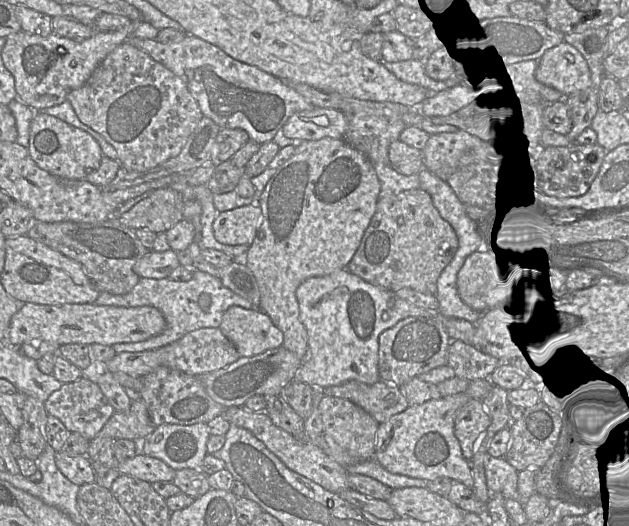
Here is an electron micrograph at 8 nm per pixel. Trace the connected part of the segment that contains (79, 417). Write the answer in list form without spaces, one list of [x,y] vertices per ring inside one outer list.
[[[87,376],[65,383],[44,402],[48,415],[58,418],[69,432],[77,432],[91,441],[115,412],[99,386]]]

